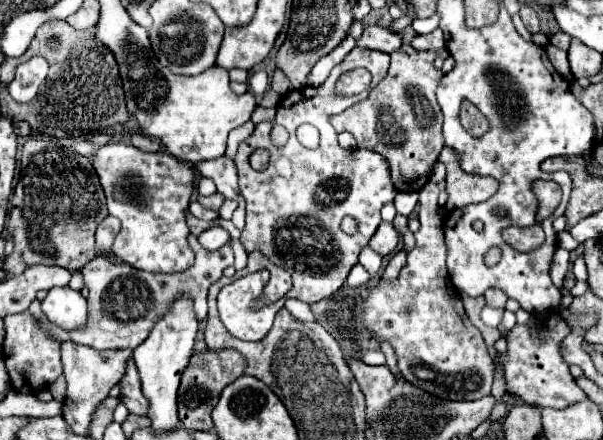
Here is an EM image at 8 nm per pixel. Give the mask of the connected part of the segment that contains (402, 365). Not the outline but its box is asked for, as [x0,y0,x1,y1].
[363,181,493,399]

